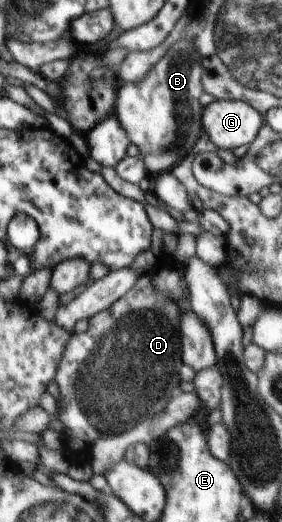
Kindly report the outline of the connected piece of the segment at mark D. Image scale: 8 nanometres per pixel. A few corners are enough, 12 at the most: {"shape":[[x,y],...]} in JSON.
{"shape":[[141,274],[71,334],[56,382],[82,451],[166,408],[183,305]]}

